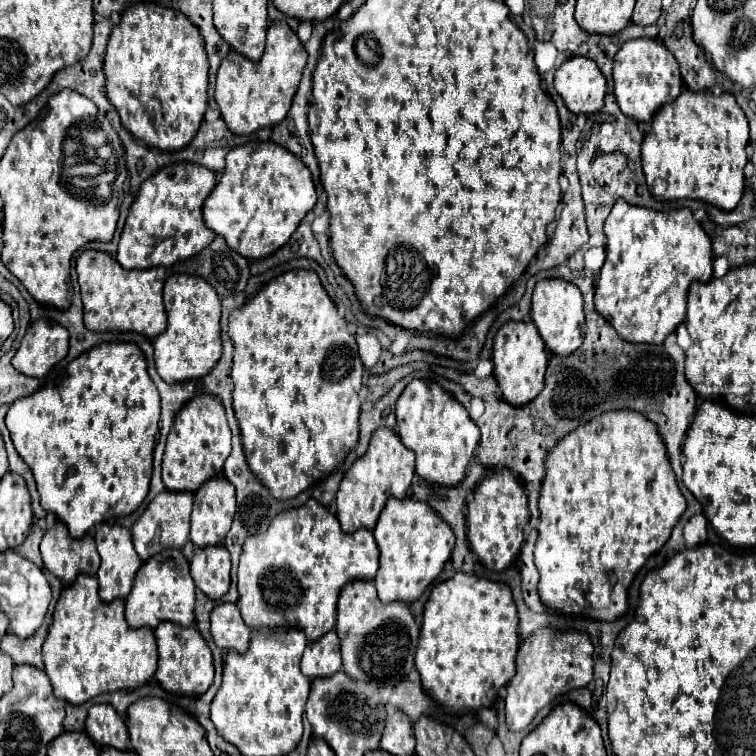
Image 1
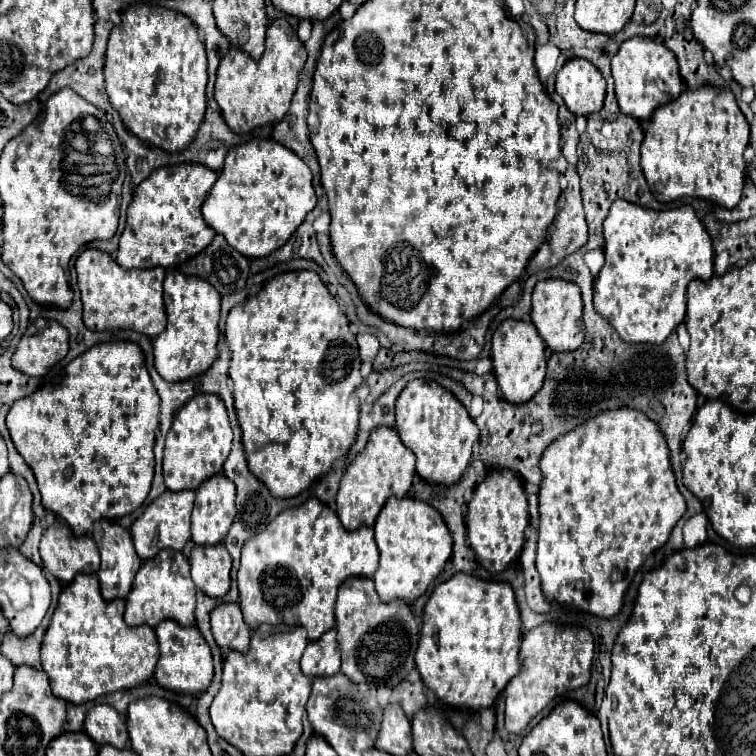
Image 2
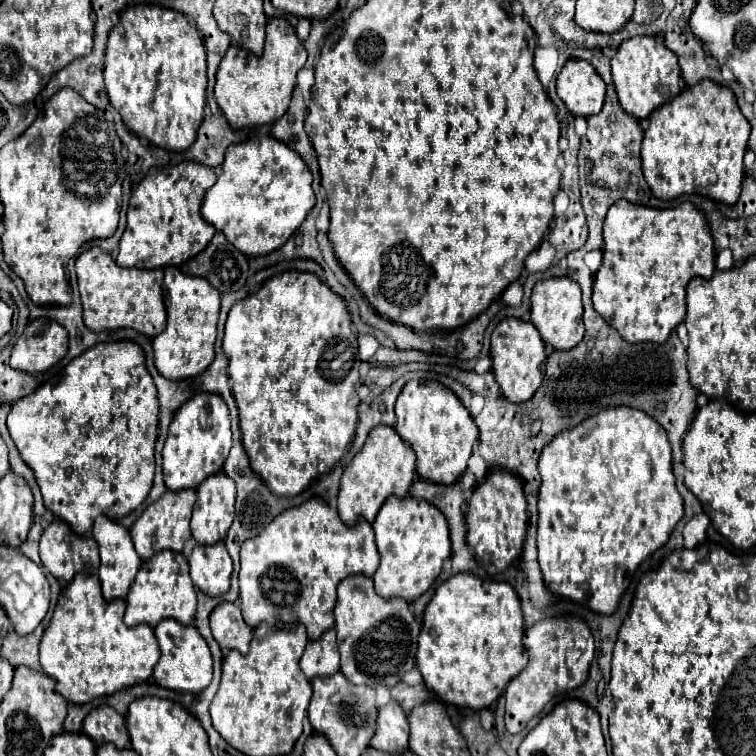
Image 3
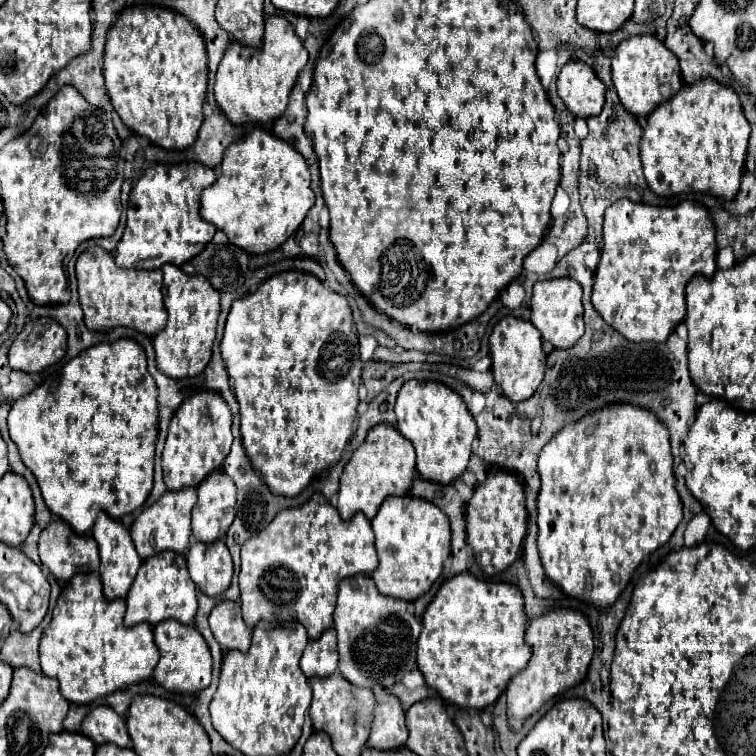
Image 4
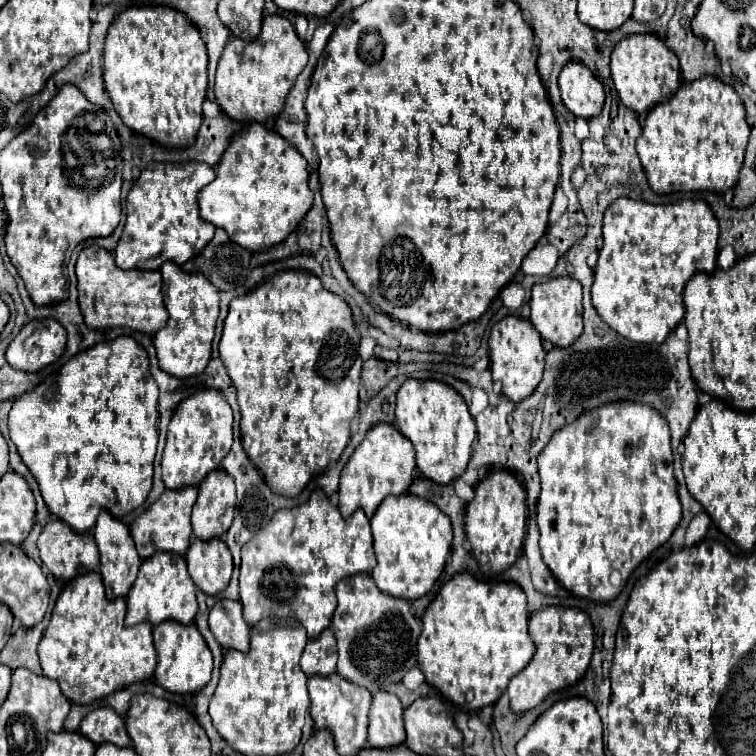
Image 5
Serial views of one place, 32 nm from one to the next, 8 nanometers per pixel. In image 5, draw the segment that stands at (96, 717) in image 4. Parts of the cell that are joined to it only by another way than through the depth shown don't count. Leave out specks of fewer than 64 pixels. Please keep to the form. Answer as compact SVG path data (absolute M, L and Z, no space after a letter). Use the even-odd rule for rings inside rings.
M100 706L92 710L82 720L80 734L84 734L94 744L102 744L102 742L112 742L118 746L130 744L122 716L118 716L110 706Z

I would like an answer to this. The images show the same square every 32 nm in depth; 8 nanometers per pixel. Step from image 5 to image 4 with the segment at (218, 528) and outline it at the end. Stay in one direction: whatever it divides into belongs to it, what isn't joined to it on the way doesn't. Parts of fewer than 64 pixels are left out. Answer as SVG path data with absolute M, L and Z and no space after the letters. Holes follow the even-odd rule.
M216 470L204 478L198 486L198 502L192 510L192 534L200 542L220 540L232 520L236 506L236 486L232 478L222 470Z

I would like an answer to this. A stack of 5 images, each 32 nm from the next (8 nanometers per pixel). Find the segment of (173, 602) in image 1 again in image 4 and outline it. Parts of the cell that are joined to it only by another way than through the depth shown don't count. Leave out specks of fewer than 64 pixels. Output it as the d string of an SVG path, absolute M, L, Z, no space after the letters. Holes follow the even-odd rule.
M158 552L156 556L150 556L142 562L138 576L126 596L126 626L136 626L140 622L148 622L156 626L160 620L180 620L182 624L192 624L196 616L196 586L188 576L186 558L178 552Z

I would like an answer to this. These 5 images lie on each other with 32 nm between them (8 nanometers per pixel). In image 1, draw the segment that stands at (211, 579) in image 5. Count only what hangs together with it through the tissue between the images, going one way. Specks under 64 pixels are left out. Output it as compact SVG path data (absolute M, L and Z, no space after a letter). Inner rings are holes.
M218 546L196 548L190 560L190 572L196 588L200 588L208 598L220 600L230 588L230 554Z

